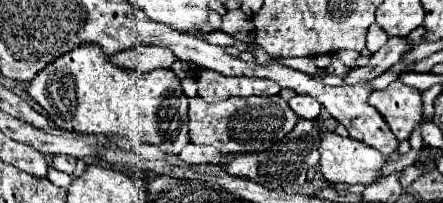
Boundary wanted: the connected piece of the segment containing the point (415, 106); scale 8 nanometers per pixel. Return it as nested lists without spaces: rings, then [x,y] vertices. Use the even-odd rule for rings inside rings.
[[[401,80],[391,82],[385,90],[371,92],[367,102],[385,118],[391,132],[399,140],[409,140],[423,116],[421,92],[417,88],[405,86]]]

